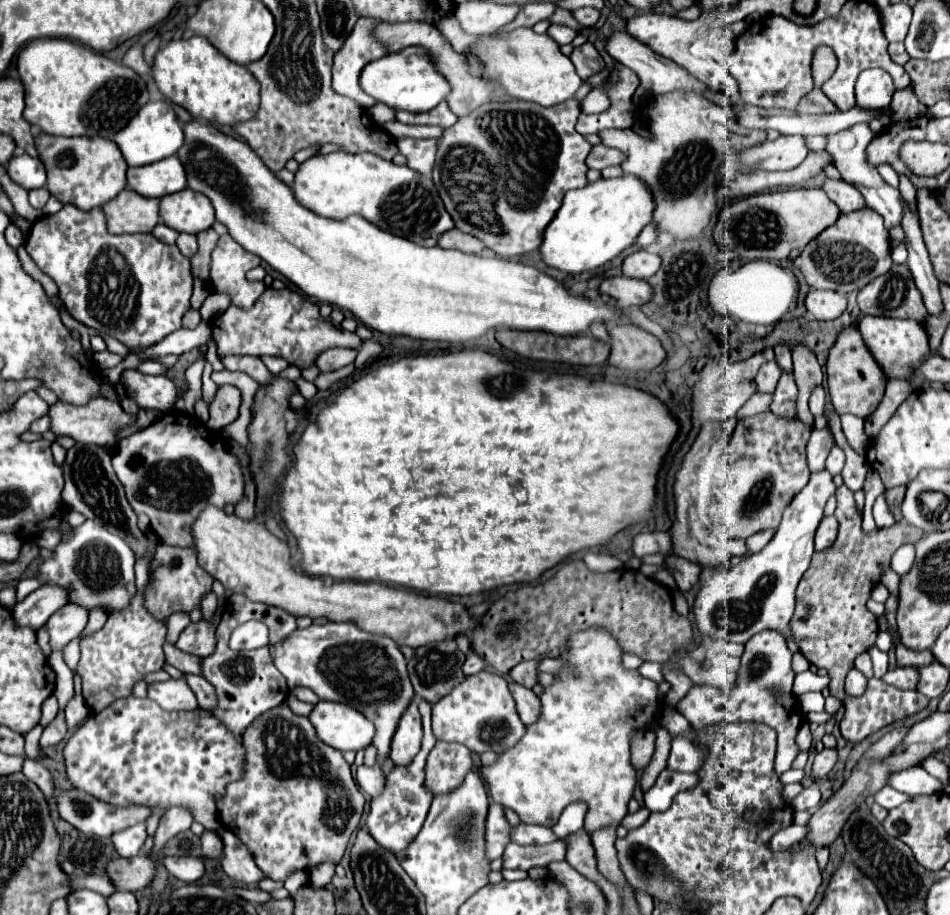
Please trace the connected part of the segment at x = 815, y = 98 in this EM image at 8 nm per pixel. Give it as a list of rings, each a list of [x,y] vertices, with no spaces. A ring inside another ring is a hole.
[[[816,87],[804,99],[800,99],[796,111],[798,113],[832,113],[836,111],[836,105],[820,91],[820,87]]]

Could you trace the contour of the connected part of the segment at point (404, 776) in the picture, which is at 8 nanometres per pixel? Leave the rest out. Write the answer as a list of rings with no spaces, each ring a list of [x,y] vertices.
[[[420,699],[420,715],[424,723],[424,739],[422,739],[422,749],[414,757],[414,761],[408,767],[394,767],[394,771],[386,777],[386,787],[384,793],[372,799],[370,805],[370,815],[366,819],[366,827],[370,835],[386,849],[392,851],[402,851],[404,847],[410,845],[410,841],[418,835],[426,815],[428,807],[432,803],[432,793],[428,787],[424,787],[424,765],[430,749],[436,745],[436,737],[432,735],[432,725],[430,725],[430,715],[432,715],[432,705],[424,699]]]

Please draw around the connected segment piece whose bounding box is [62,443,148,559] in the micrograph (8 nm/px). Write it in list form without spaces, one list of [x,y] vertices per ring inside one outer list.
[[[74,443],[74,447],[68,449],[68,455],[66,455],[62,469],[64,469],[64,481],[66,481],[64,491],[62,491],[64,503],[72,511],[84,513],[92,521],[100,519],[100,523],[108,531],[120,535],[132,547],[136,559],[142,559],[148,553],[148,537],[138,529],[136,513],[132,511],[132,507],[124,495],[122,483],[118,481],[114,469],[112,469],[110,453],[100,445]]]

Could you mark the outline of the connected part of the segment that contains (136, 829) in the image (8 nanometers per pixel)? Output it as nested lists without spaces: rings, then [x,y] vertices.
[[[138,823],[138,825],[130,827],[130,829],[124,829],[124,831],[112,835],[112,843],[114,843],[120,857],[138,855],[144,841],[146,841],[146,825],[144,823]]]

